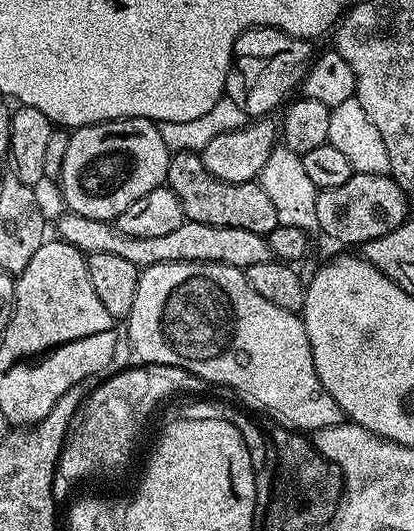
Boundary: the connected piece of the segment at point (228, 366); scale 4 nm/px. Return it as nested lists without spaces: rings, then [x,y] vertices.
[[[171,261],[169,263],[155,263],[146,265],[137,274],[137,286],[135,287],[135,303],[131,303],[131,311],[127,318],[129,324],[129,345],[133,348],[133,353],[138,358],[138,362],[144,364],[171,364],[175,367],[186,368],[187,371],[201,376],[207,383],[218,381],[221,385],[230,385],[233,389],[238,389],[241,393],[246,393],[249,397],[254,397],[265,409],[270,409],[278,417],[282,426],[294,431],[316,431],[323,427],[340,425],[346,420],[344,411],[327,395],[319,375],[315,371],[315,359],[311,351],[311,343],[307,339],[305,322],[297,313],[287,311],[283,307],[275,307],[271,299],[263,299],[255,287],[251,287],[248,276],[242,270],[224,265],[223,263],[211,263],[210,261]]]

